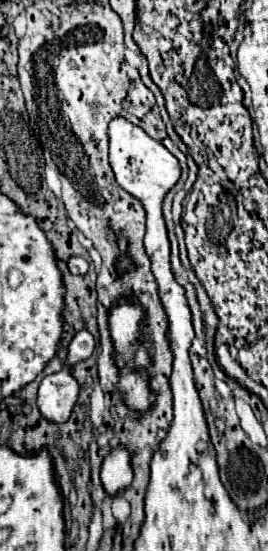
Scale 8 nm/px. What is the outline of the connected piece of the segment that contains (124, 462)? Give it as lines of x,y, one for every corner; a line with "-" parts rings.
119,444
111,448
111,452
101,462
101,486
109,496
117,496
119,492
127,490
133,482
133,466
131,466
133,454
127,450
127,446

